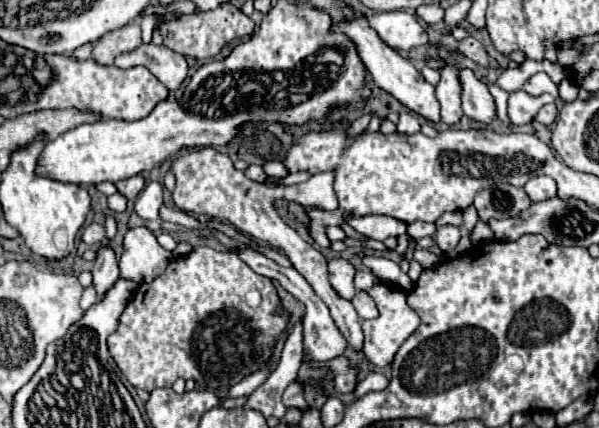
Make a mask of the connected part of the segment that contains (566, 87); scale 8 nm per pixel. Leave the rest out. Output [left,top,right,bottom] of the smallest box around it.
[558,80,578,102]

